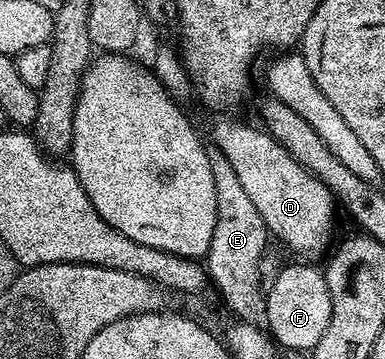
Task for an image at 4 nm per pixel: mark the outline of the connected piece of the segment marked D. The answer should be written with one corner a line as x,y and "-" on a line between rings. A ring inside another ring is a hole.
222,118
214,126
212,142
232,164
241,187
244,188
245,193
256,206
256,212
263,217
269,233
275,239
276,237
282,238
283,244
288,249
295,250
298,253
295,255
305,256
310,260
318,260
314,259
318,257
321,259
332,246
330,237
334,234
334,206
336,210
334,193
319,178
315,178
314,175
308,173
271,134
266,133
265,129
257,129
253,130
250,126
233,122
230,118

